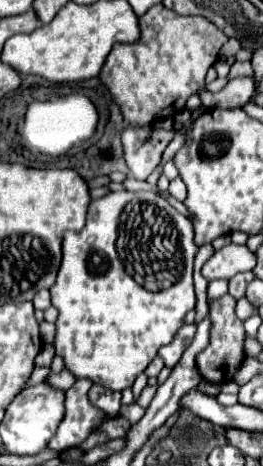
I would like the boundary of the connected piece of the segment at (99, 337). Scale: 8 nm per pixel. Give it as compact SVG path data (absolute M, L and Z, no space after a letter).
M111 191L109 195L101 197L101 199L93 199L87 211L87 225L83 231L79 233L65 233L63 235L63 261L61 261L61 269L57 275L55 285L49 289L51 291L51 303L53 307L59 309L59 317L57 317L57 337L55 337L55 349L57 355L61 355L65 359L65 367L77 377L77 379L91 379L97 385L103 385L111 391L123 391L125 387L131 387L133 381L137 379L137 375L141 371L145 371L145 367L155 359L159 347L171 343L175 339L175 333L181 329L185 315L195 307L197 297L195 297L195 289L193 289L193 257L199 251L199 247L193 241L193 227L191 221L181 215L179 211L175 211L163 197L151 193L151 191L139 191L139 193L131 193L131 191Z

